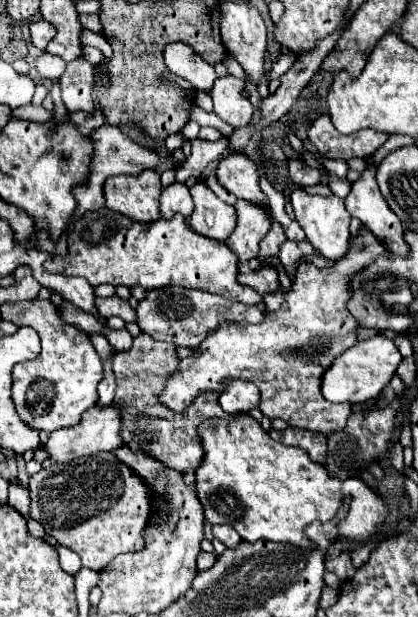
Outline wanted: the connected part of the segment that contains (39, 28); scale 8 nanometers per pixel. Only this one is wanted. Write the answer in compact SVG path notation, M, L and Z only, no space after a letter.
M36 18L30 22L30 36L32 36L32 44L40 50L46 50L48 42L54 38L56 30L52 24L48 24L46 20L42 18Z

